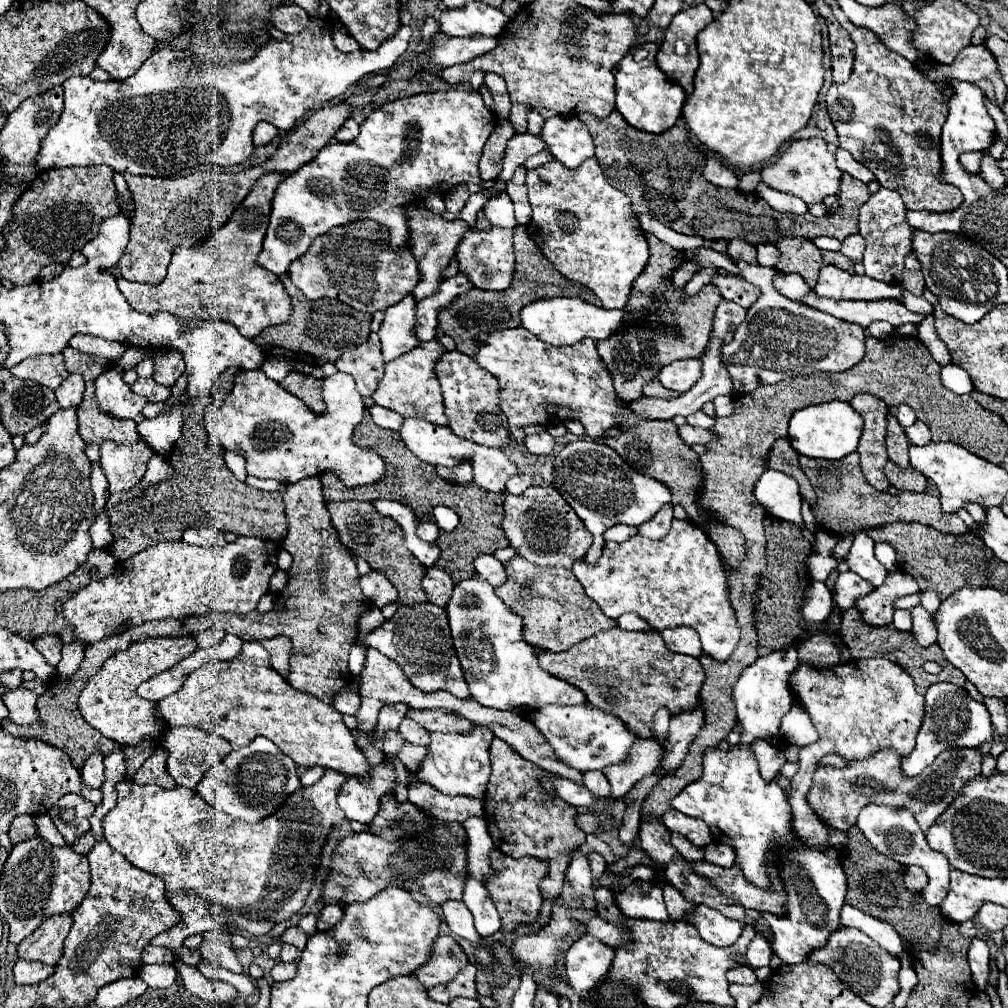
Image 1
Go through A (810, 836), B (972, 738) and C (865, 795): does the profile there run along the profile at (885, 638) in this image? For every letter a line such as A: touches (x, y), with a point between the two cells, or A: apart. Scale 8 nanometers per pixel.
A: touches (898, 665)
B: touches (938, 682)
C: apart

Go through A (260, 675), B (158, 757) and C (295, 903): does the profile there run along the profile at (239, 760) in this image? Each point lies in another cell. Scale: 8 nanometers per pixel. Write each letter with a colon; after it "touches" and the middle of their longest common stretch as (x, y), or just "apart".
A: touches (272, 743)
B: apart
C: touches (243, 819)

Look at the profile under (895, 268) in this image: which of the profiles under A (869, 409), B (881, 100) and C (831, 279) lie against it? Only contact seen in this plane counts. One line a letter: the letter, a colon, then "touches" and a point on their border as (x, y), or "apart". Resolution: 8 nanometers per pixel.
A: apart
B: touches (898, 193)
C: touches (880, 280)

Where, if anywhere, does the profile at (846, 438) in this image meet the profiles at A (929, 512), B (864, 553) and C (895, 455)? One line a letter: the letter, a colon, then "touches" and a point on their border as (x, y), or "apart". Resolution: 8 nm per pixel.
A: touches (826, 458)
B: apart
C: apart

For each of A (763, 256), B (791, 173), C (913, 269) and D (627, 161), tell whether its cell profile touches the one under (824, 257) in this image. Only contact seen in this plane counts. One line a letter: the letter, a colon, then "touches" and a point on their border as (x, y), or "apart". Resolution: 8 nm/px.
A: touches (779, 255)
B: apart
C: apart
D: touches (793, 237)

